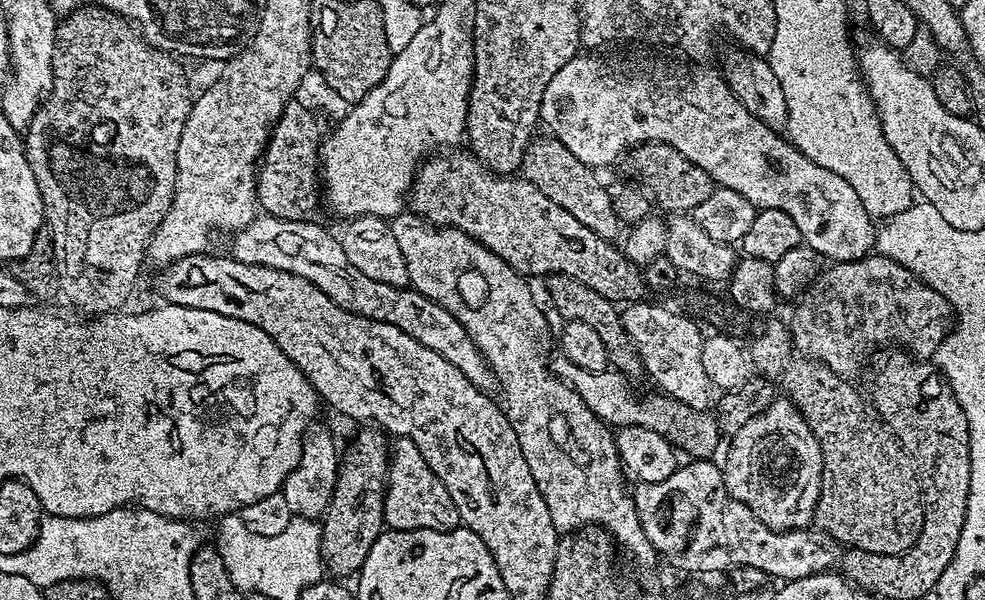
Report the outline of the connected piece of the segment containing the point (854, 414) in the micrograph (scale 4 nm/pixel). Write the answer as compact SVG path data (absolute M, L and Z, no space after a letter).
M770 320L762 325L760 333L752 341L747 341L746 351L751 367L791 400L810 426L814 438L818 438L824 469L815 527L819 531L829 532L841 546L861 548L873 556L900 556L910 550L910 546L914 546L924 531L924 500L920 497L920 478L916 474L916 465L904 447L873 415L869 405L860 401L859 394L852 392L841 373L835 372L821 360L811 360L809 356L796 351L789 325L785 321Z

